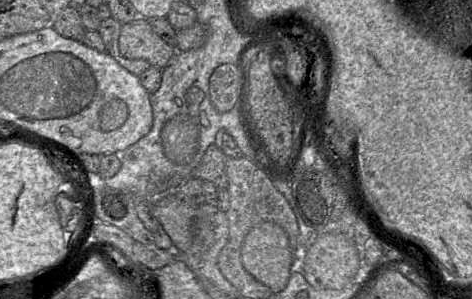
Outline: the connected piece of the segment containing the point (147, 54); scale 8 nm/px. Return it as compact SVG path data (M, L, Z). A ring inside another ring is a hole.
M143 17L122 25L118 46L120 54L126 59L146 60L161 70L177 53L175 46L166 44L154 33L150 21Z

